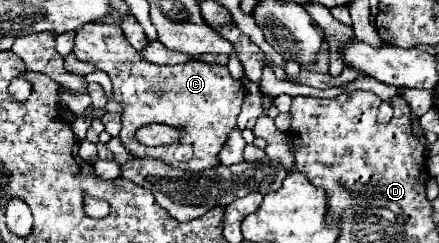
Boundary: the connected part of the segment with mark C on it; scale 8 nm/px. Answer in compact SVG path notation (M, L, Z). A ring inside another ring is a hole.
M87 23L85 27L79 27L73 53L79 61L91 63L95 69L111 77L113 99L125 107L123 129L119 135L125 149L137 157L155 157L183 171L203 171L219 165L217 153L237 125L237 115L245 97L243 83L233 79L225 65L197 59L183 65L149 63L127 43L123 29L109 23ZM153 123L183 129L183 142L158 147L139 143L135 131Z

